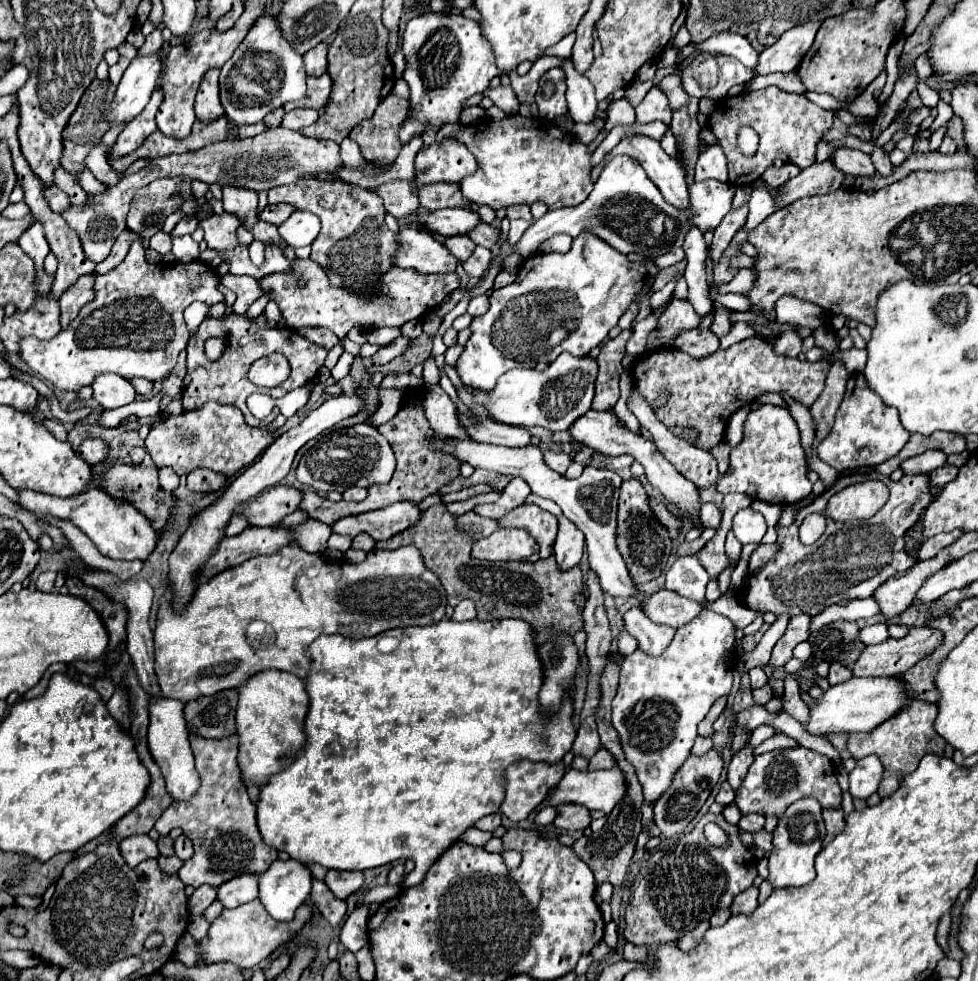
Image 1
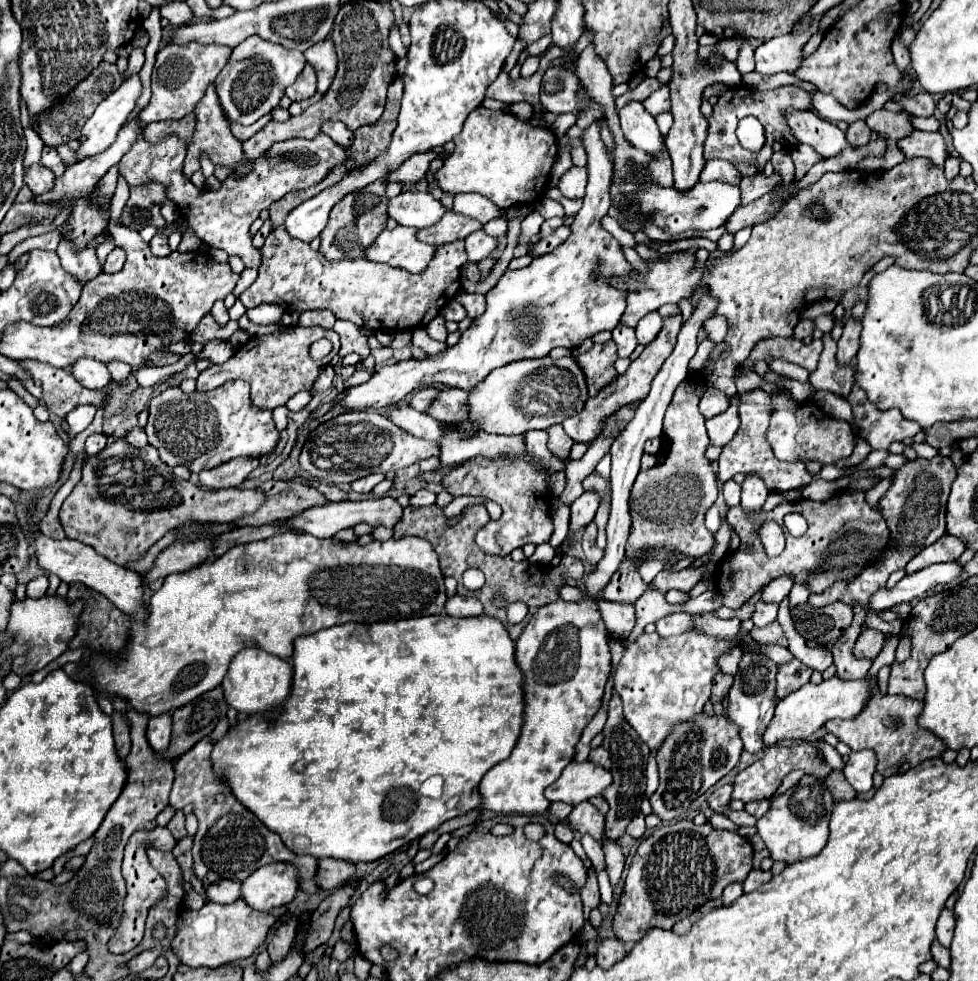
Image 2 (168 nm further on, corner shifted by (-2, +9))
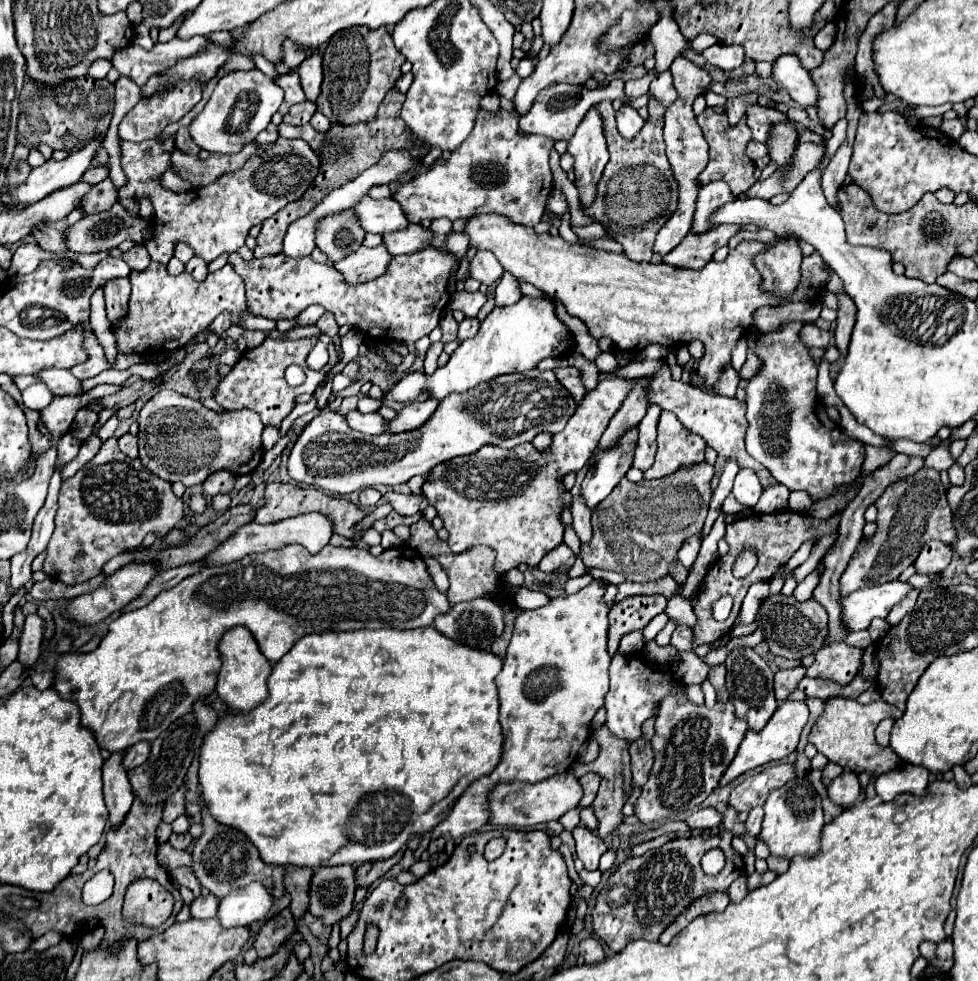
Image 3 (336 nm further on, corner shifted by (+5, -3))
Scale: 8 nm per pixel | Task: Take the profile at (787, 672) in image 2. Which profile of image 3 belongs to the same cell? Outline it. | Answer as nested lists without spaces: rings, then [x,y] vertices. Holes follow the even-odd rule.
[[[793,668],[793,670],[781,670],[775,674],[775,698],[777,702],[783,702],[791,696],[793,690],[797,690],[799,682],[805,676],[805,668]]]

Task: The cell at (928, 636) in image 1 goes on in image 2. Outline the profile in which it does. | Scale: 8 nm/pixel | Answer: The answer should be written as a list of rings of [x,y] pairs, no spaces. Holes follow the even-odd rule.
[[[864,630],[858,636],[852,652],[856,658],[876,658],[884,646],[884,640],[886,640],[886,636],[882,636],[882,632]]]

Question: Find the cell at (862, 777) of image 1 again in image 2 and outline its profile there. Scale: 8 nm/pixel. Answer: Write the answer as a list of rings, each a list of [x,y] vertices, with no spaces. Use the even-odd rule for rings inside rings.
[[[870,750],[852,752],[844,766],[844,776],[856,792],[868,792],[872,788],[872,774],[876,770],[876,756]]]

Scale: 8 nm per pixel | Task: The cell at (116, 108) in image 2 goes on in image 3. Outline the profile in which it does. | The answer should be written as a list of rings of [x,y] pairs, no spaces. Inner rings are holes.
[[[93,136],[89,138],[79,150],[69,152],[69,156],[61,162],[57,160],[47,160],[43,166],[33,168],[31,176],[27,178],[27,184],[9,188],[9,194],[15,200],[15,206],[25,206],[25,204],[33,204],[35,200],[41,200],[43,196],[77,184],[81,180],[81,176],[91,168],[95,154],[99,152],[99,148],[103,148],[103,138],[101,136]]]

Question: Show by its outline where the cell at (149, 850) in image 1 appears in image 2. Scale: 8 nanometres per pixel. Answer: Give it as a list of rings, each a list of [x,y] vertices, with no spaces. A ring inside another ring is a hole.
[[[154,828],[152,832],[134,832],[132,838],[128,840],[126,850],[124,850],[124,864],[122,864],[122,874],[124,874],[124,880],[128,884],[128,894],[126,894],[126,900],[124,900],[124,912],[122,912],[122,918],[120,918],[120,926],[108,942],[110,952],[124,954],[124,952],[132,950],[144,936],[144,922],[146,922],[148,910],[158,900],[166,898],[166,880],[150,866],[150,860],[146,856],[148,844],[152,844],[156,850],[170,852],[176,842],[178,840],[174,836],[170,836],[170,832],[166,828]]]

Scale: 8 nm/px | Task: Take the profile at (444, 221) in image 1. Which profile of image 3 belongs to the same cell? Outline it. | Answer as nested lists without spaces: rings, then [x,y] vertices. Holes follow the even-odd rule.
[[[365,196],[353,210],[359,216],[359,224],[367,232],[387,234],[387,232],[397,232],[409,226],[407,214],[403,212],[401,204],[397,204],[397,200],[393,198],[373,200]]]

